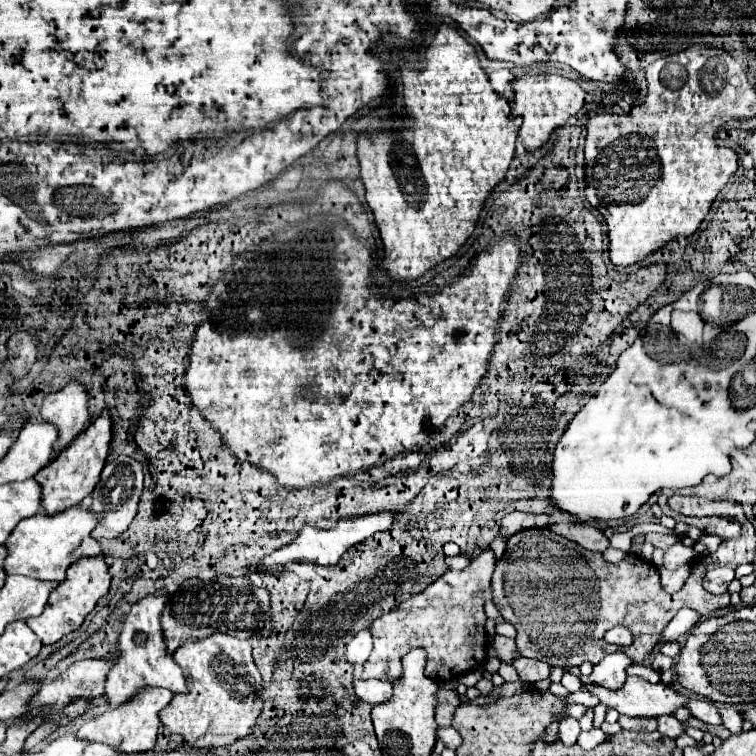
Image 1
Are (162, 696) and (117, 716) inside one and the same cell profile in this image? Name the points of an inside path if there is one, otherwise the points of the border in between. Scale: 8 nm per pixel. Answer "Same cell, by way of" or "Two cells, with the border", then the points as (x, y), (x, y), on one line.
Same cell, by way of (146, 703), (126, 713)

